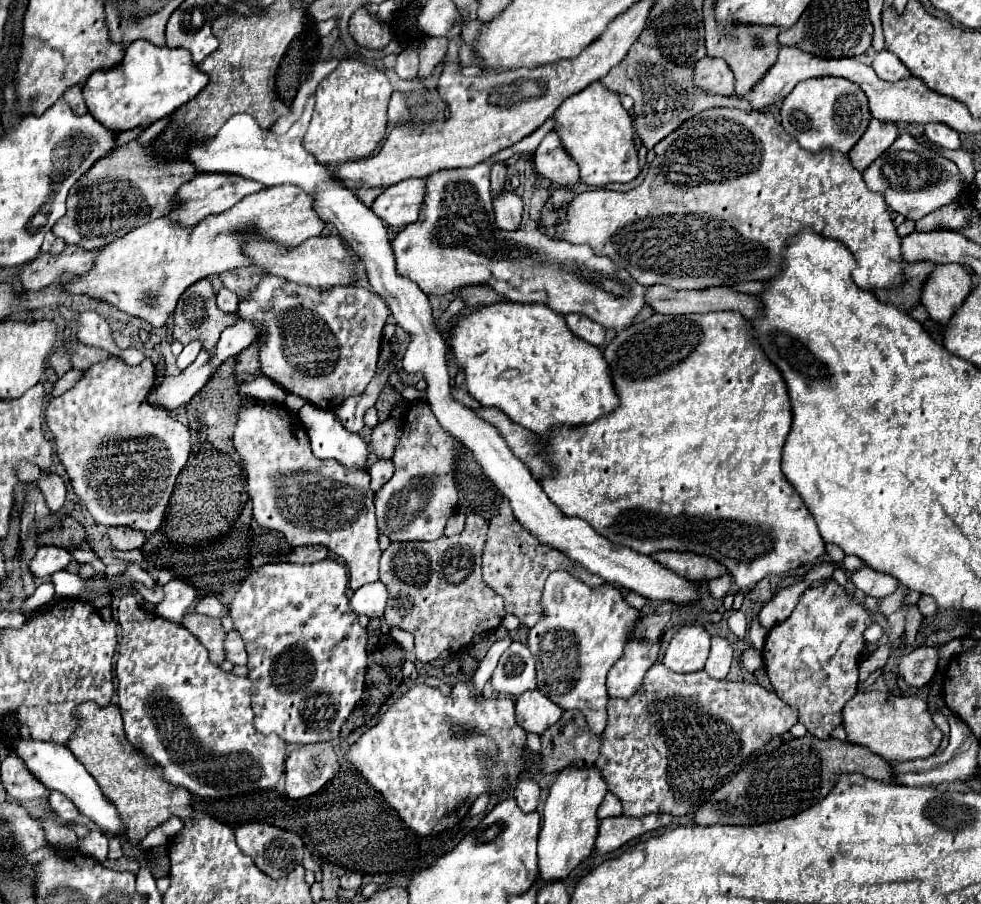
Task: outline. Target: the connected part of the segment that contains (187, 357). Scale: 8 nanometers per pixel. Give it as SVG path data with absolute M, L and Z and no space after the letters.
M189 342L185 348L183 348L183 352L177 356L177 368L179 370L185 370L195 358L197 358L197 354L199 354L199 350L201 350L201 342Z

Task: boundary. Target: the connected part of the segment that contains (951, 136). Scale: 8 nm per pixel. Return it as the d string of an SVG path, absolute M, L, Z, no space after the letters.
M941 122L925 124L925 136L927 136L931 142L935 142L935 144L939 144L939 146L943 146L943 148L951 148L951 150L961 148L961 140L959 140L957 132L955 132L953 128L947 128L947 126L941 124Z

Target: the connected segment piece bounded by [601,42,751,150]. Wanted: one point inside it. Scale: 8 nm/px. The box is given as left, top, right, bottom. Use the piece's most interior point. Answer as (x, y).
(664, 96)

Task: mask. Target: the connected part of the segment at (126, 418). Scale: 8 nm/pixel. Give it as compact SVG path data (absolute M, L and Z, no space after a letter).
M109 356L93 364L75 388L53 398L47 406L45 420L55 438L55 452L65 466L75 494L87 504L87 510L97 524L129 526L153 534L165 516L165 508L175 488L175 480L183 470L189 452L189 428L175 420L169 410L149 404L147 396L157 384L157 374L151 358L139 366L129 366L119 356Z

